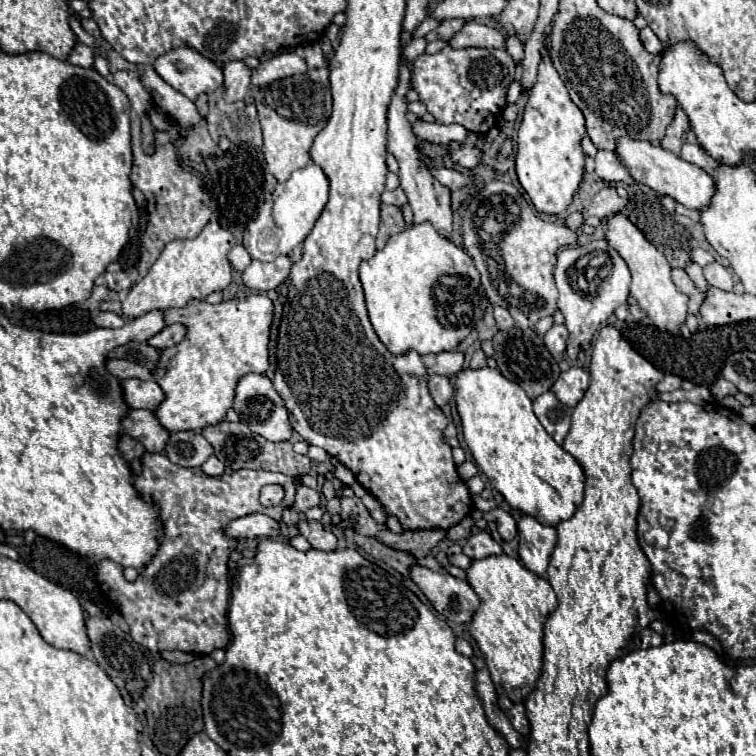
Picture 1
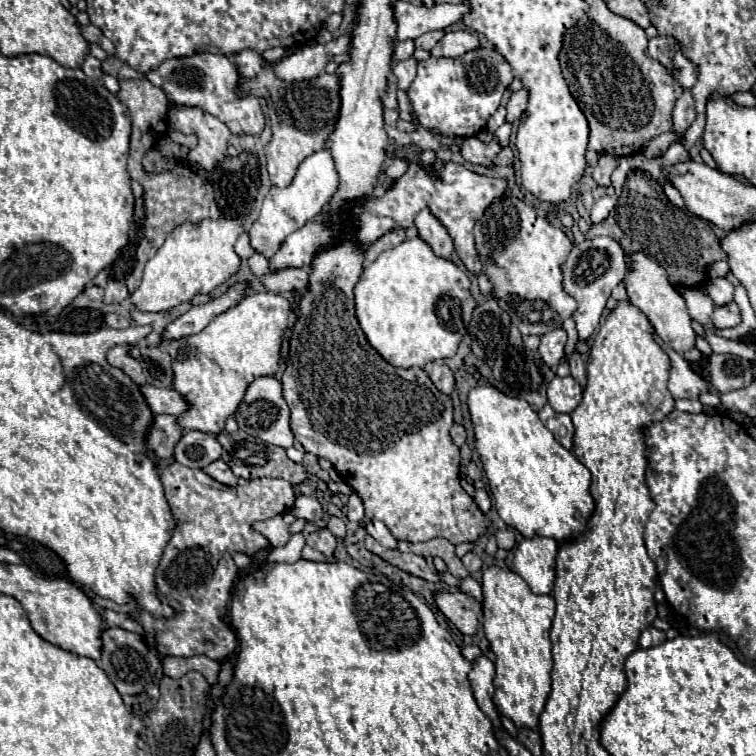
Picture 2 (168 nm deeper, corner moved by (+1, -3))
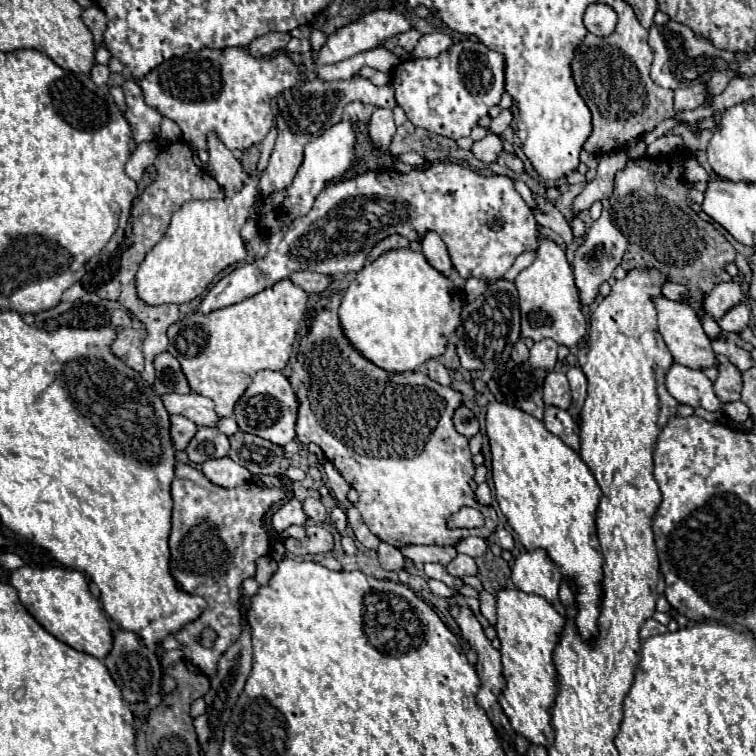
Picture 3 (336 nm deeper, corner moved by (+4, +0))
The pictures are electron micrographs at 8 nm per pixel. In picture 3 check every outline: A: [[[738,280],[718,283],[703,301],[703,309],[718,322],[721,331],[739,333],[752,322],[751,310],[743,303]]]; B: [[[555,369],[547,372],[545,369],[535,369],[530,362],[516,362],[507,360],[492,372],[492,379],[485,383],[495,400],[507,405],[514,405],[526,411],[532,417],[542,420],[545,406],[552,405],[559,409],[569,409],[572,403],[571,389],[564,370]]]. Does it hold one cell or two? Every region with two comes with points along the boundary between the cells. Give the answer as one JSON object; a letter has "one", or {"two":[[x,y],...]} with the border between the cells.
{"A":{"two":[[741,302],[734,304],[716,321]]},"B":{"two":[[547,372],[542,385],[542,400],[545,405]]}}

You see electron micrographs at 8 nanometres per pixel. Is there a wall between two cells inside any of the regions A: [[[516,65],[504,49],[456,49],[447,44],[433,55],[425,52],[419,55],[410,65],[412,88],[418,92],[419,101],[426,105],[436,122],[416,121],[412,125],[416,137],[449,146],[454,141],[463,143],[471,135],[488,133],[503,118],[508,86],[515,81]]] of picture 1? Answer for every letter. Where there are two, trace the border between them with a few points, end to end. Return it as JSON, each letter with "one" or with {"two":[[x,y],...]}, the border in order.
{"A":{"two":[[434,122],[461,124],[471,134]]}}

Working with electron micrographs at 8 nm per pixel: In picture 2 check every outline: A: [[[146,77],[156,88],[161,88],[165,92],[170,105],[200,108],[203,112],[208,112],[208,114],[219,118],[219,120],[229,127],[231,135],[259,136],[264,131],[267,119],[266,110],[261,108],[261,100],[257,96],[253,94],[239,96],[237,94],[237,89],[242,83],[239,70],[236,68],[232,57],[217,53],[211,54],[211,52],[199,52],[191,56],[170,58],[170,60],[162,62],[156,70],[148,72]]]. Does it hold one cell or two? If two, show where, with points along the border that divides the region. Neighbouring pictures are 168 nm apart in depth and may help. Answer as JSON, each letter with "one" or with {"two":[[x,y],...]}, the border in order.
{"A":"one"}

